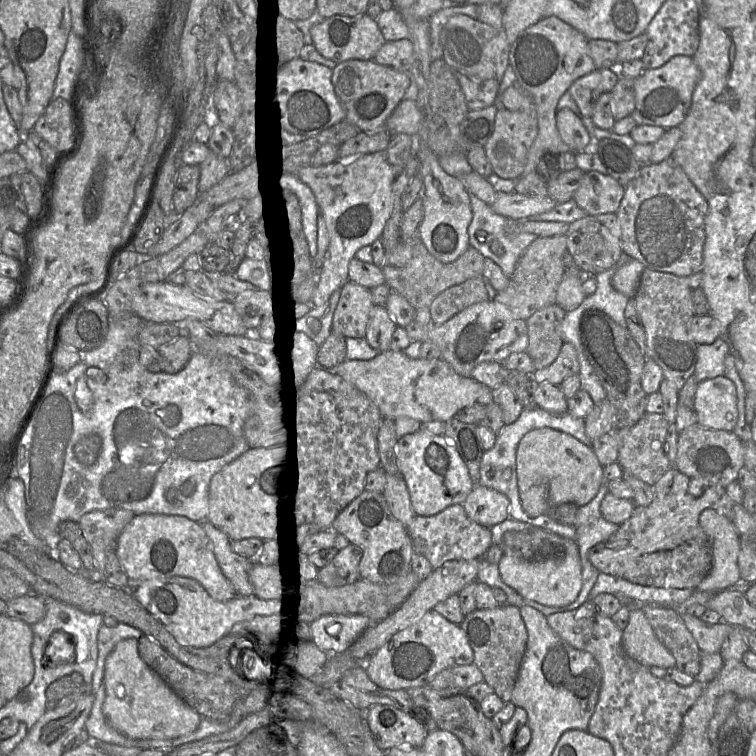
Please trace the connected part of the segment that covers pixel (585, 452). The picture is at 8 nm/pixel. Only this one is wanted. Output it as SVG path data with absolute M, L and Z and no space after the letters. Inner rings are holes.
M548 427L531 430L522 437L517 447L516 467L522 507L531 518L548 514L552 506L564 503L586 505L605 482L603 466L591 446Z

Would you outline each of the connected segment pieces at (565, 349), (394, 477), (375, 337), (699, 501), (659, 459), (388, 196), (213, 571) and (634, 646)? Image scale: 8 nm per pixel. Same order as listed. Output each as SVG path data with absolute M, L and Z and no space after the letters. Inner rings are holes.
M564 343L555 361L543 369L534 370L532 375L537 383L547 382L560 386L565 378L579 373L580 366L575 348L570 343Z
M386 474L386 483L382 494L391 513L407 528L416 514L412 509L410 495L403 476L401 474Z
M374 305L371 309L366 337L368 344L384 352L391 349L392 335L397 325L385 306Z
M709 485L704 494L700 497L694 497L688 492L685 494L676 495L658 495L655 497L651 504L648 506L635 506L633 513L629 519L619 525L618 530L612 534L608 539L596 544L588 553L588 559L591 564L601 573L610 574L619 578L626 579L644 586L659 587L659 588L674 588L674 589L696 589L703 579L710 573L713 565L712 549L709 539L699 524L699 517L706 509L712 509L724 516L732 522L732 514L735 513L735 504L729 496L725 493L725 488Z
M646 413L636 424L623 429L616 429L618 441L618 463L622 470L641 481L654 486L670 468L666 454L666 438L669 423L662 414Z
M385 150L363 154L347 161L336 160L324 166L314 167L309 164L298 169L297 175L312 190L329 234L329 247L318 273L317 284L311 300L312 306L319 307L328 301L334 291L349 281L349 262L355 257L357 251L364 246L372 245L377 239L381 239L393 208L392 186L396 172L388 163Z
M135 515L119 535L114 552L132 582L130 591L144 580L179 576L196 580L215 600L225 601L235 596L232 584L218 565L202 524L184 516Z
M631 609L629 622L622 631L622 645L629 657L648 668L675 667L674 656L657 638L642 610Z

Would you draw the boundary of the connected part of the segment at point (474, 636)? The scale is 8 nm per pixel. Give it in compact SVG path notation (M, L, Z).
M505 603L493 609L476 609L466 615L459 625L474 652L474 665L484 676L484 682L493 688L505 703L512 701L512 693L518 679L526 652L528 633L520 614L520 608Z

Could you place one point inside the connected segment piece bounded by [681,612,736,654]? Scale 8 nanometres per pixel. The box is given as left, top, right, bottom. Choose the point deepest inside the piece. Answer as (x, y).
(710, 637)

